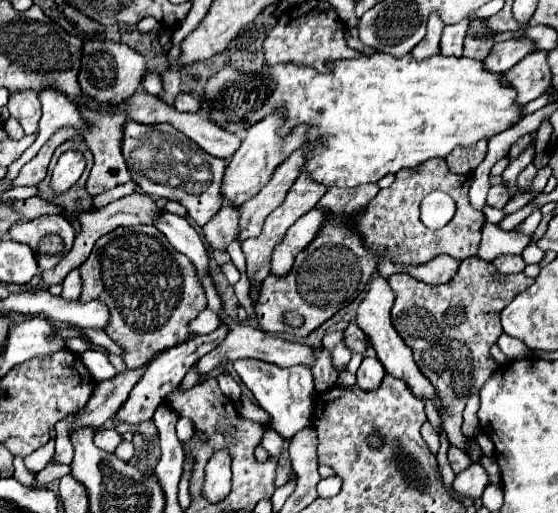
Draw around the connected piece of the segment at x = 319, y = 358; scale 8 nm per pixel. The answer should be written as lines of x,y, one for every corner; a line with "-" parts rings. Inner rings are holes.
315,349
315,367
311,371
315,377
315,389
319,393
331,389
335,385
337,377
343,371
347,371
347,367
333,367
331,363
333,363
333,359
327,349

